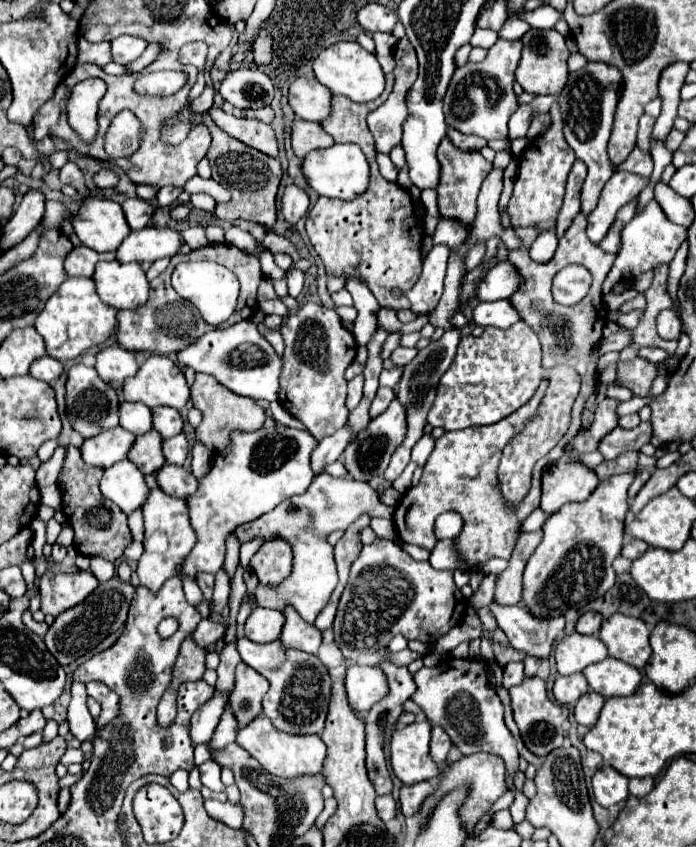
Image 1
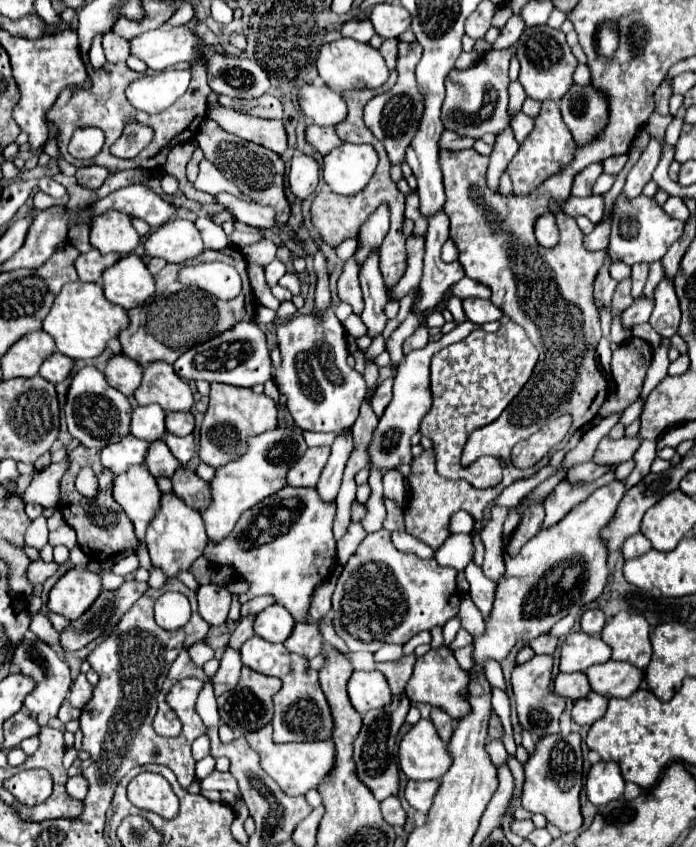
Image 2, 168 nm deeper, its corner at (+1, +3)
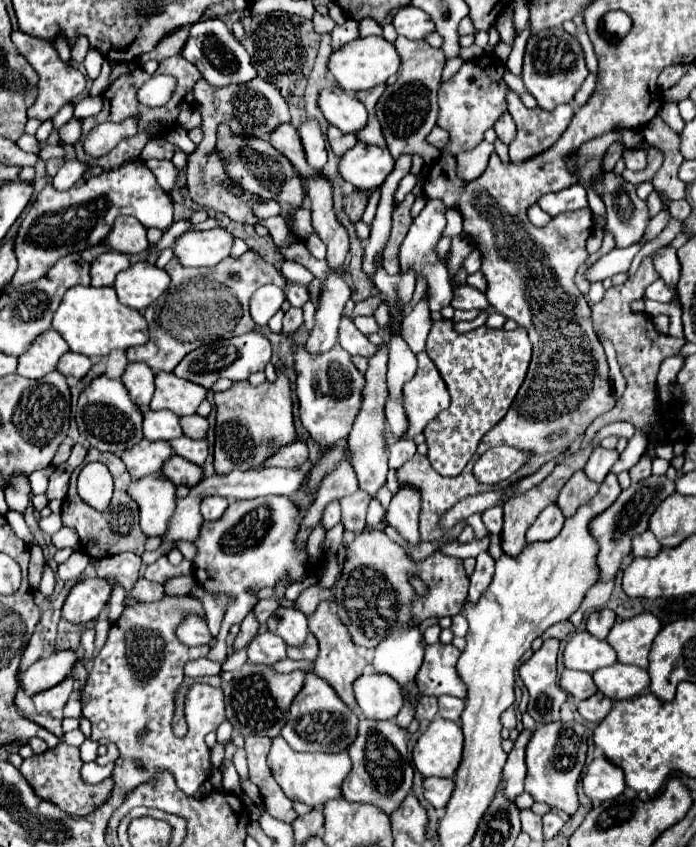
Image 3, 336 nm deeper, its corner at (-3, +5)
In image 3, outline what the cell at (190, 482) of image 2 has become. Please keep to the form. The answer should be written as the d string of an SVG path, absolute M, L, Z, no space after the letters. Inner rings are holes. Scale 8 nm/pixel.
M208 496L208 498L204 498L200 512L202 512L204 520L218 520L226 512L226 508L228 508L228 500L226 498Z

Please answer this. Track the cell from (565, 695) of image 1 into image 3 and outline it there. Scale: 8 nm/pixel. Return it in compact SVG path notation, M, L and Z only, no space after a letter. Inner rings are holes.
M564 670L562 678L560 678L560 686L578 700L592 696L598 690L594 680L592 680L592 674L576 672L576 670Z

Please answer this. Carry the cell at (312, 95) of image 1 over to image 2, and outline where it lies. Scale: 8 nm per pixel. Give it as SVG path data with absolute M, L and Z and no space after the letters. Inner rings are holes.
M300 86L298 104L308 122L318 126L336 126L346 118L346 104L342 96L328 86Z

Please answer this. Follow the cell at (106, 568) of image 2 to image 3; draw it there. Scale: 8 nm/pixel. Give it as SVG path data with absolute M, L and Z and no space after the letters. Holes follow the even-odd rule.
M120 586L112 590L112 596L110 596L110 614L108 614L108 620L110 622L116 622L120 618L124 610L124 590L120 590Z

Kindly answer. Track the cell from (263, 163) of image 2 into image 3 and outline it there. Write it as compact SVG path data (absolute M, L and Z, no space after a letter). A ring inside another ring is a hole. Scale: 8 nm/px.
M226 124L218 126L218 152L226 158L226 172L232 180L242 184L248 192L266 198L266 200L276 200L280 204L290 204L292 208L300 208L306 190L302 186L302 180L290 160L282 156L268 140L260 138L242 138L230 132Z

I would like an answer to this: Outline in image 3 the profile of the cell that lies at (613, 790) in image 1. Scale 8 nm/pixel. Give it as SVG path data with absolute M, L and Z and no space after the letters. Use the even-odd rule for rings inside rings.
M600 756L600 758L592 760L588 770L584 772L582 788L590 800L604 802L604 800L616 798L626 788L624 772L620 766L614 766L608 758Z

